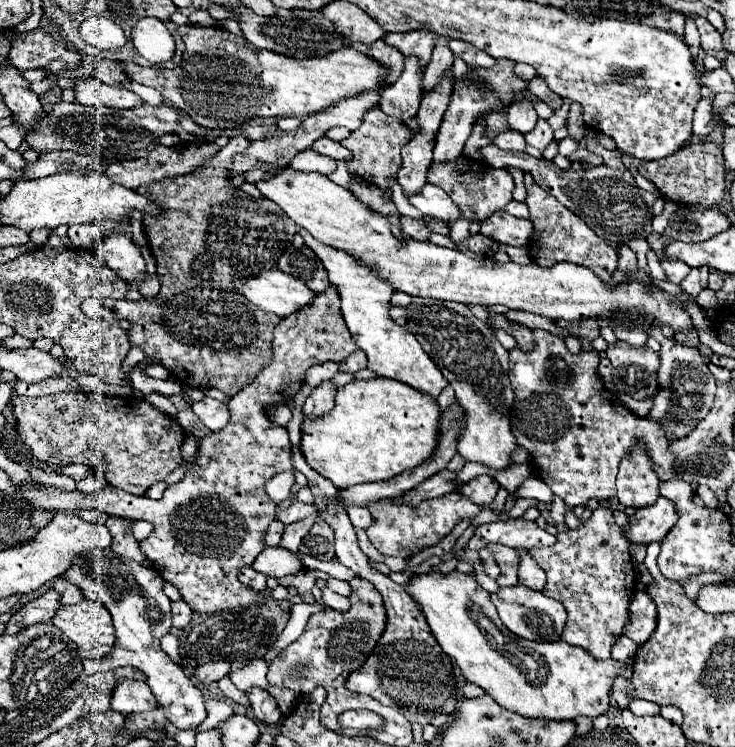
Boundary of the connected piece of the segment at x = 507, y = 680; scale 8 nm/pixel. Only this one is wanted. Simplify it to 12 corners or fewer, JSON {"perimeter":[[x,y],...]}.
{"perimeter":[[458,570],[412,576],[462,676],[524,718],[596,718],[634,663],[528,642]]}

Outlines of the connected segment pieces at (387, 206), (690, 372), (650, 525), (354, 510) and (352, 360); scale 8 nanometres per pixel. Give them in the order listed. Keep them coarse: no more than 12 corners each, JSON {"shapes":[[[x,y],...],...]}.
{"shapes":[[[352,180],[352,190],[382,216],[398,214],[394,202]],[[662,344],[650,416],[668,440],[710,412],[716,380],[698,348]],[[660,496],[622,528],[630,544],[660,542],[676,524],[672,502]],[[348,506],[348,516],[356,528],[372,524],[366,506]],[[352,352],[340,362],[340,372],[358,372],[366,368],[366,354]]]}

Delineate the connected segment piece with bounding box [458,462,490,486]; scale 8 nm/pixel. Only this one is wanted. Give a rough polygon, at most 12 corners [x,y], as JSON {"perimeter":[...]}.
{"perimeter":[[466,462],[458,472],[460,486],[474,476],[488,474],[488,466]]}

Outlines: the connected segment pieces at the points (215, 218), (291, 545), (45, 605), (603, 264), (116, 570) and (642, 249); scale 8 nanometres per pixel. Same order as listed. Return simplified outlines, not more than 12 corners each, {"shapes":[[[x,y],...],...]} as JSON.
{"shapes":[[[230,138],[138,188],[162,292],[102,300],[184,388],[240,392],[278,316],[234,280],[298,232],[232,188]],[[318,512],[284,528],[280,546],[296,552]],[[54,590],[28,602],[6,624],[16,634],[32,624],[50,622],[60,608]],[[524,176],[530,258],[572,262],[604,284],[619,253]],[[110,548],[66,570],[102,604],[116,644],[84,672],[134,666],[180,730],[206,720],[200,688],[160,648],[162,578]],[[634,238],[626,246],[638,256],[638,264],[648,272],[646,254],[650,250],[644,238]]]}

